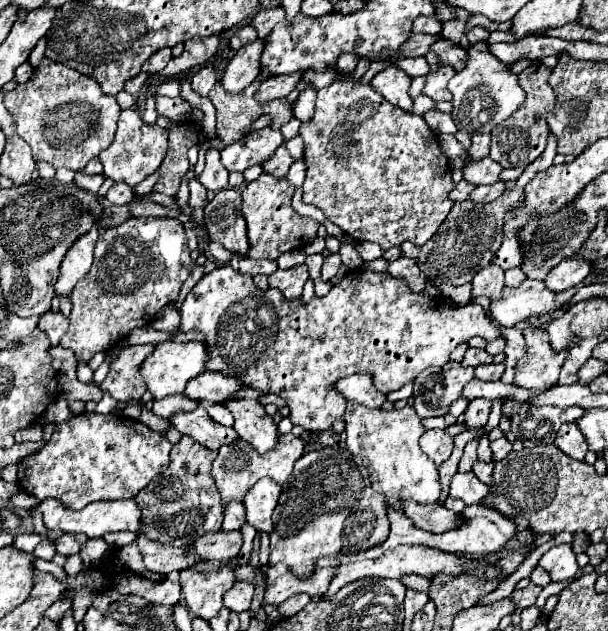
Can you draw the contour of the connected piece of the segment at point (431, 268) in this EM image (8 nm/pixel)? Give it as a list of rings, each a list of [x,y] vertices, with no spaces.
[[[550,132],[548,144],[544,152],[522,172],[522,176],[516,180],[516,186],[512,190],[506,190],[500,198],[488,204],[476,204],[470,200],[454,202],[450,214],[442,222],[440,230],[422,246],[414,246],[412,242],[404,242],[402,254],[408,258],[414,258],[418,266],[422,268],[424,276],[428,280],[438,280],[438,284],[468,284],[484,266],[490,264],[494,252],[500,248],[502,242],[502,224],[504,224],[504,212],[510,208],[516,208],[524,200],[524,186],[538,174],[552,166],[556,156],[556,136]]]

